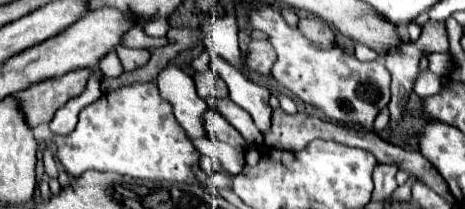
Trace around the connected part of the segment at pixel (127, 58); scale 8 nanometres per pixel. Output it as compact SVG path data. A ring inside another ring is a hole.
M118 46L116 54L124 66L126 72L142 68L150 60L150 52L146 48L128 48L128 46Z

